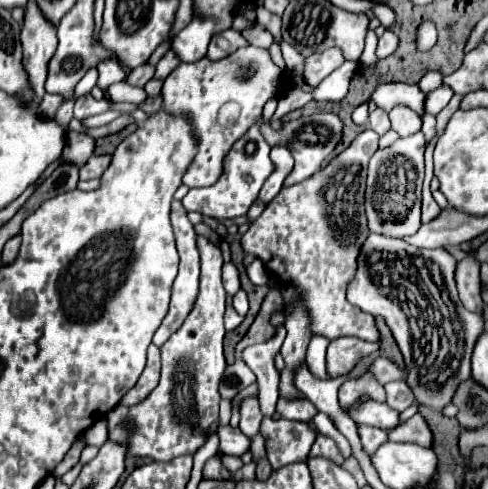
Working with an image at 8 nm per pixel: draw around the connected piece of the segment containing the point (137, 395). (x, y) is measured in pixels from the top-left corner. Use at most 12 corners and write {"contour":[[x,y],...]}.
{"contour":[[149,345],[139,381],[121,405],[137,405],[159,383],[159,347]]}

